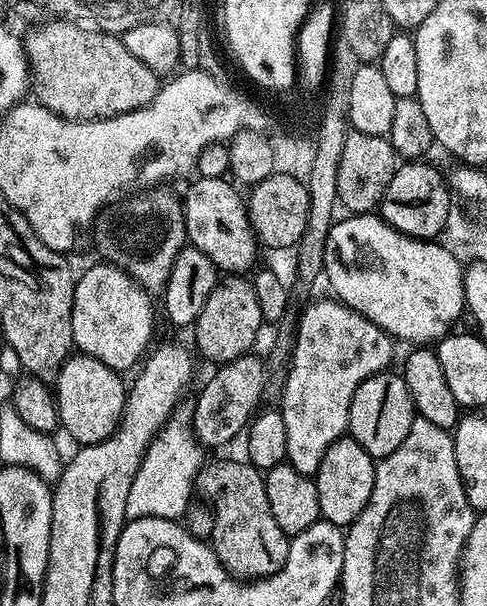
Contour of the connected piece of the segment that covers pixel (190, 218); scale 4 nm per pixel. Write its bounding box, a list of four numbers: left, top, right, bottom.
[182,177,261,271]

